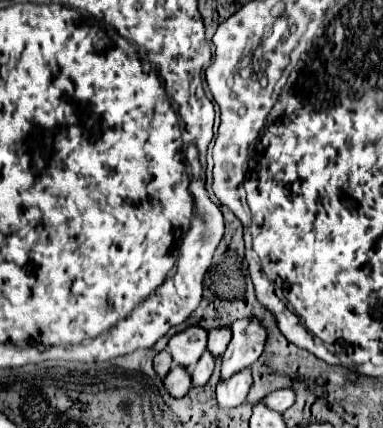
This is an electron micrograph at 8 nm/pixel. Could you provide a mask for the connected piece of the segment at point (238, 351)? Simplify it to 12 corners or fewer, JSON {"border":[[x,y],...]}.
{"border":[[237,319],[221,377],[249,367],[265,349],[261,319]]}

